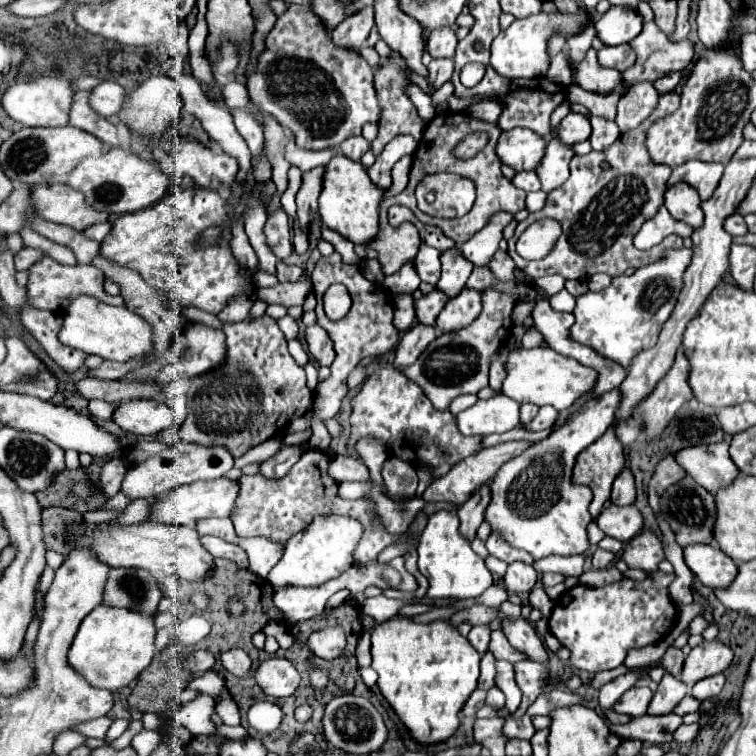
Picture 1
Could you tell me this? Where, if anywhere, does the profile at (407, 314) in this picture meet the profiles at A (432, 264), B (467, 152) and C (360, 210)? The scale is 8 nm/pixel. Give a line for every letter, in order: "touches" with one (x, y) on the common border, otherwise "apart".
A: apart
B: apart
C: apart

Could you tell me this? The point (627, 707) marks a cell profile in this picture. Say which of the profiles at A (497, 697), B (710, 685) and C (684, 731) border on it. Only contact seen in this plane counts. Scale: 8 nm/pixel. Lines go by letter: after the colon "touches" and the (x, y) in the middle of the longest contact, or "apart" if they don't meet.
A: apart
B: apart
C: apart

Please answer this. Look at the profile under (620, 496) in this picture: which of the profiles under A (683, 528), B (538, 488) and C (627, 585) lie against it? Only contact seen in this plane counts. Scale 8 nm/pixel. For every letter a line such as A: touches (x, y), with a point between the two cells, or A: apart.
A: apart
B: apart
C: apart

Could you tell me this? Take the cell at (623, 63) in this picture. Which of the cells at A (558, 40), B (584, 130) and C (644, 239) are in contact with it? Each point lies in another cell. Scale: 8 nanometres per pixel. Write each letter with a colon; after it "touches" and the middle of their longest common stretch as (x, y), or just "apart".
A: apart
B: apart
C: apart

